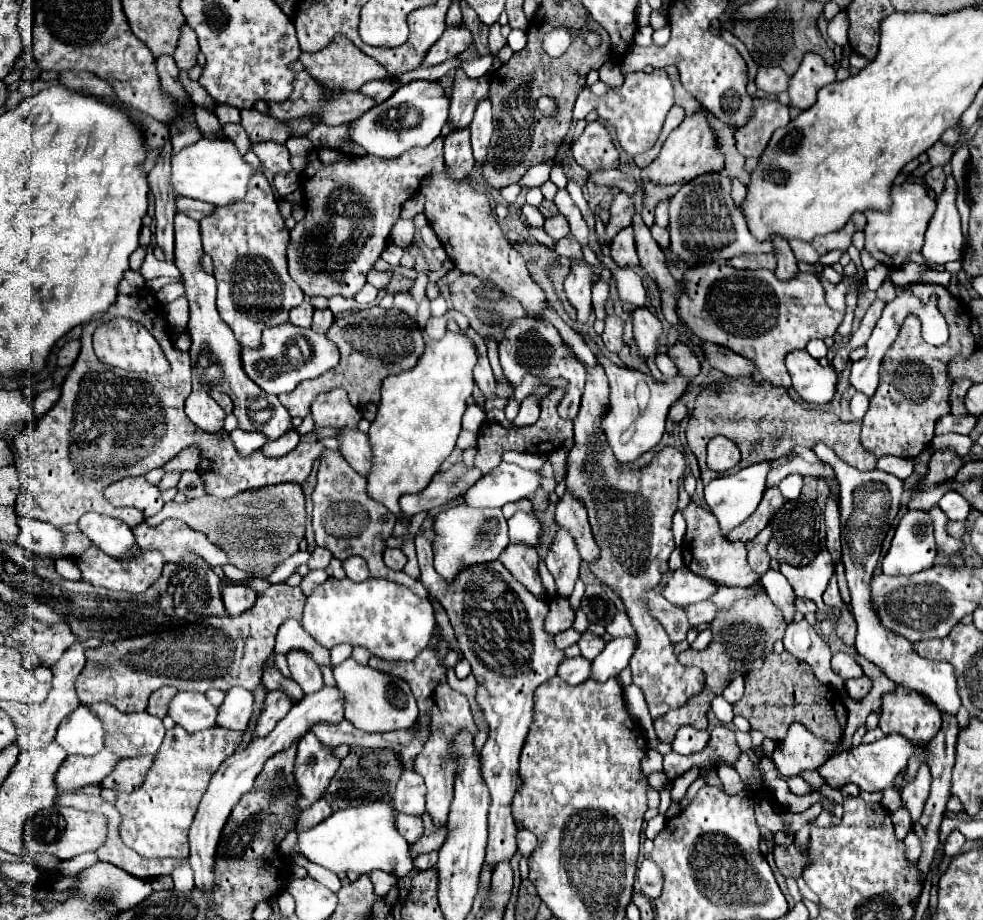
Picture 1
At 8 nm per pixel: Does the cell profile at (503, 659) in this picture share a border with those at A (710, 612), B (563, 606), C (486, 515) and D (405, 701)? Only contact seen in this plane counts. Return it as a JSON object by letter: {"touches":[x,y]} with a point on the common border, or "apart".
{"A":"apart","B":{"touches":[546,619]},"C":{"touches":[459,569]},"D":"apart"}

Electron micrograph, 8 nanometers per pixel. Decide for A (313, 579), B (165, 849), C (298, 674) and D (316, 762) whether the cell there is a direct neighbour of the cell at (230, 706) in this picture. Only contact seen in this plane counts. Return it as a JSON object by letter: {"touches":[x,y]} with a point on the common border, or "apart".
{"A":"apart","B":{"touches":[230,728]},"C":"apart","D":"apart"}

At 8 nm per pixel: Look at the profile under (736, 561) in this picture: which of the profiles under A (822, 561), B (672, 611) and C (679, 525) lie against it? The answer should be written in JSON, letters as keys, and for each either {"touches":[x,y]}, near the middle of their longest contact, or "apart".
{"A":"apart","B":"apart","C":{"touches":[686,528]}}

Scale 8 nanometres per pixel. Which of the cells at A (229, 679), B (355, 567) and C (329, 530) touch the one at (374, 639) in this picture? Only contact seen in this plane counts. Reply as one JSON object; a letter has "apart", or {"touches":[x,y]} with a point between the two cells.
{"A":{"touches":[303,608]},"B":{"touches":[357,582]},"C":{"touches":[400,584]}}

